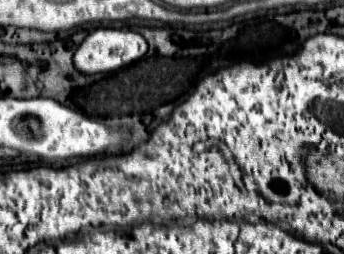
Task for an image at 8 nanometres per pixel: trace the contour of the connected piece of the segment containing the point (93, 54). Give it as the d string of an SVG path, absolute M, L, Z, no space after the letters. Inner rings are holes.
M128 27L97 28L76 50L74 66L87 75L116 72L140 60L147 51L143 36Z

